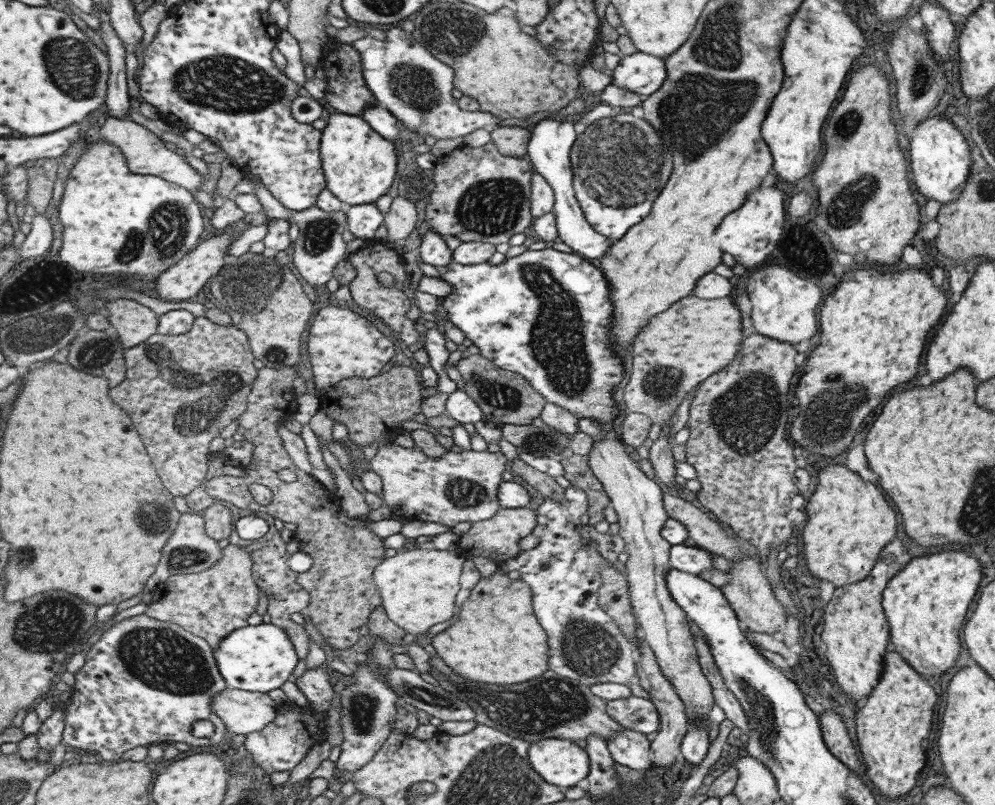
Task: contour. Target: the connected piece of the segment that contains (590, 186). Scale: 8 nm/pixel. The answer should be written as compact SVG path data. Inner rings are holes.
M602 102L593 106L589 114L581 114L581 120L589 122L586 129L576 136L570 148L573 194L589 226L611 241L622 238L628 228L641 222L650 213L651 202L659 194L672 169L672 158L657 131L643 119L629 113L620 113L619 108ZM643 188L651 188L647 200L643 200Z

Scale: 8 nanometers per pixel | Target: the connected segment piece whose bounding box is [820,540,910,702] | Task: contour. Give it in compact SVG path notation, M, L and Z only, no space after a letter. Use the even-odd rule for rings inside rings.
M899 540L889 542L869 574L859 582L834 588L831 600L824 607L820 639L825 643L825 658L839 688L855 702L866 698L880 680L889 642L888 624L881 608L882 592L889 579L909 560L910 556Z

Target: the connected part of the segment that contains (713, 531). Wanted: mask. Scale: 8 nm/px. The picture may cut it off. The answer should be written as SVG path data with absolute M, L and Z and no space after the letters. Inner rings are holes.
M662 490L662 506L668 518L672 518L677 522L680 522L687 529L687 536L699 549L705 549L708 552L721 555L727 560L736 561L741 557L748 557L743 554L743 550L739 547L739 544L735 542L735 536L730 533L731 537L727 537L726 528L719 524L717 521L713 521L705 513L701 512L694 505L691 505L689 501L681 499L673 492Z

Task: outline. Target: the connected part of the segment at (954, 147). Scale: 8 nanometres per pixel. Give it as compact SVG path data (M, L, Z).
M940 106L931 117L914 126L908 136L909 164L911 174L914 176L913 186L925 200L931 198L941 205L955 200L960 195L972 164L963 135L951 121L943 117L944 114Z

